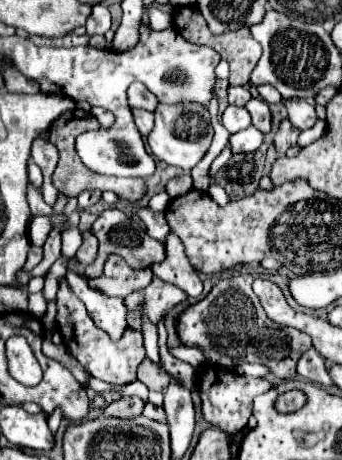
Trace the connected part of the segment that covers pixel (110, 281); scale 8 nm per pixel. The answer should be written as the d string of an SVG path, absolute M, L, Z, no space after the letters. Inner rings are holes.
M109 255L107 259L109 261L105 261L105 273L95 279L83 273L77 259L67 261L67 271L73 269L75 273L81 273L93 289L99 289L103 295L107 293L109 297L127 297L129 293L141 289L143 285L147 285L153 279L153 273L149 269L139 269L137 273L133 273L119 255Z

